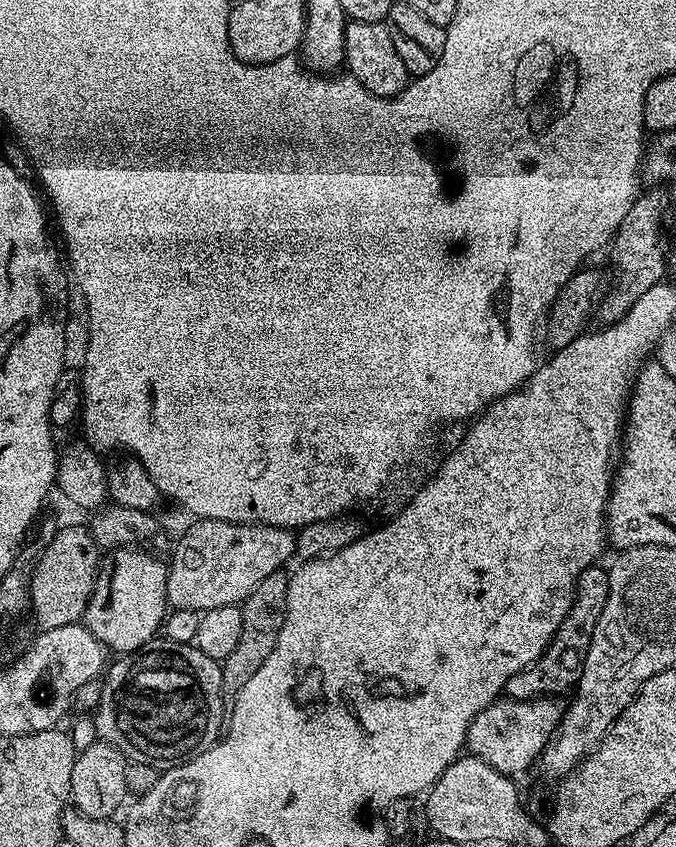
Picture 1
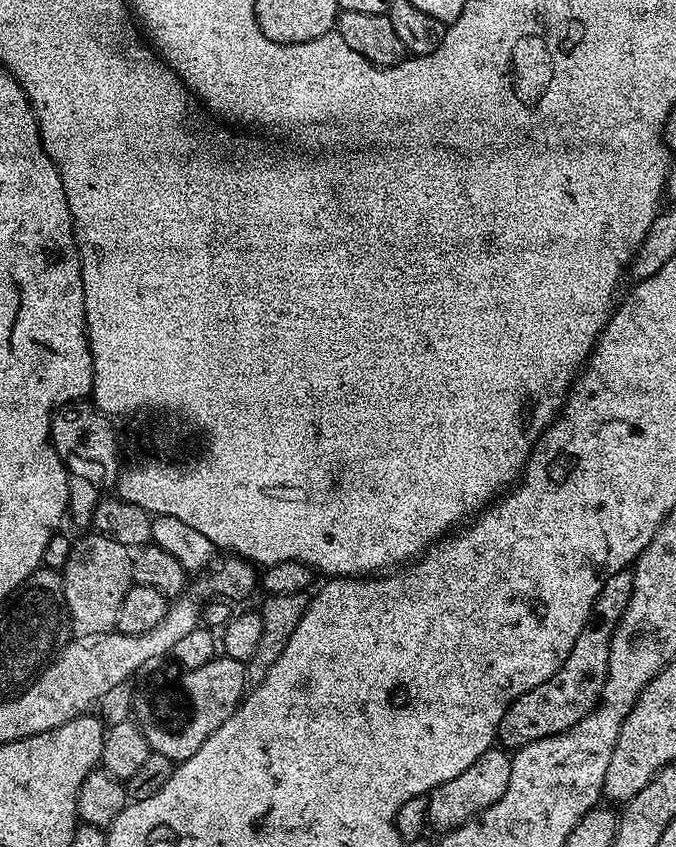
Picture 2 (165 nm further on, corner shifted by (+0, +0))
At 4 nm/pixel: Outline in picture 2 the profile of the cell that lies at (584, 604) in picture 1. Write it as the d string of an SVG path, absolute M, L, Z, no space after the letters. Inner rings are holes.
M631 571L610 574L610 578L606 578L590 618L582 634L578 634L578 642L574 642L574 650L566 654L566 662L562 662L560 669L546 682L542 682L542 686L534 686L534 690L518 697L506 710L502 722L498 722L496 739L501 749L515 750L530 742L538 742L547 736L570 730L582 722L582 718L596 711L604 684L608 681L612 635L616 632L633 590Z

